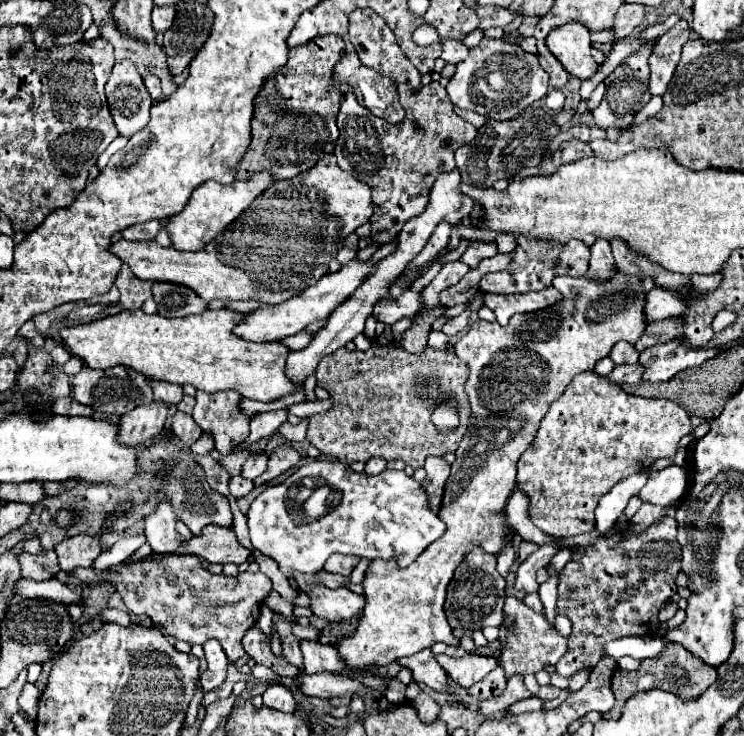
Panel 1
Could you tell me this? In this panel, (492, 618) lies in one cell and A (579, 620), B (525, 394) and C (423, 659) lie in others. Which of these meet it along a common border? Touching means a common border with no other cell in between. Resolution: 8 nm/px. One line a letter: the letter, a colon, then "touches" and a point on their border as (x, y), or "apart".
A: apart
B: touches (450, 581)
C: apart

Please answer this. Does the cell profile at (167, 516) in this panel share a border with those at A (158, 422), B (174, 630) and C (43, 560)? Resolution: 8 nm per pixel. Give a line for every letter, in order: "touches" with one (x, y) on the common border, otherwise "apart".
A: apart
B: touches (163, 554)
C: apart

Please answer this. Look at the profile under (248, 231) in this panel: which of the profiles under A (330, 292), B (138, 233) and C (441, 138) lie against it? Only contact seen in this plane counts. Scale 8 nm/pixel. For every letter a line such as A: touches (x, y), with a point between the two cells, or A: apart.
A: touches (299, 293)
B: touches (138, 240)
C: touches (357, 180)

